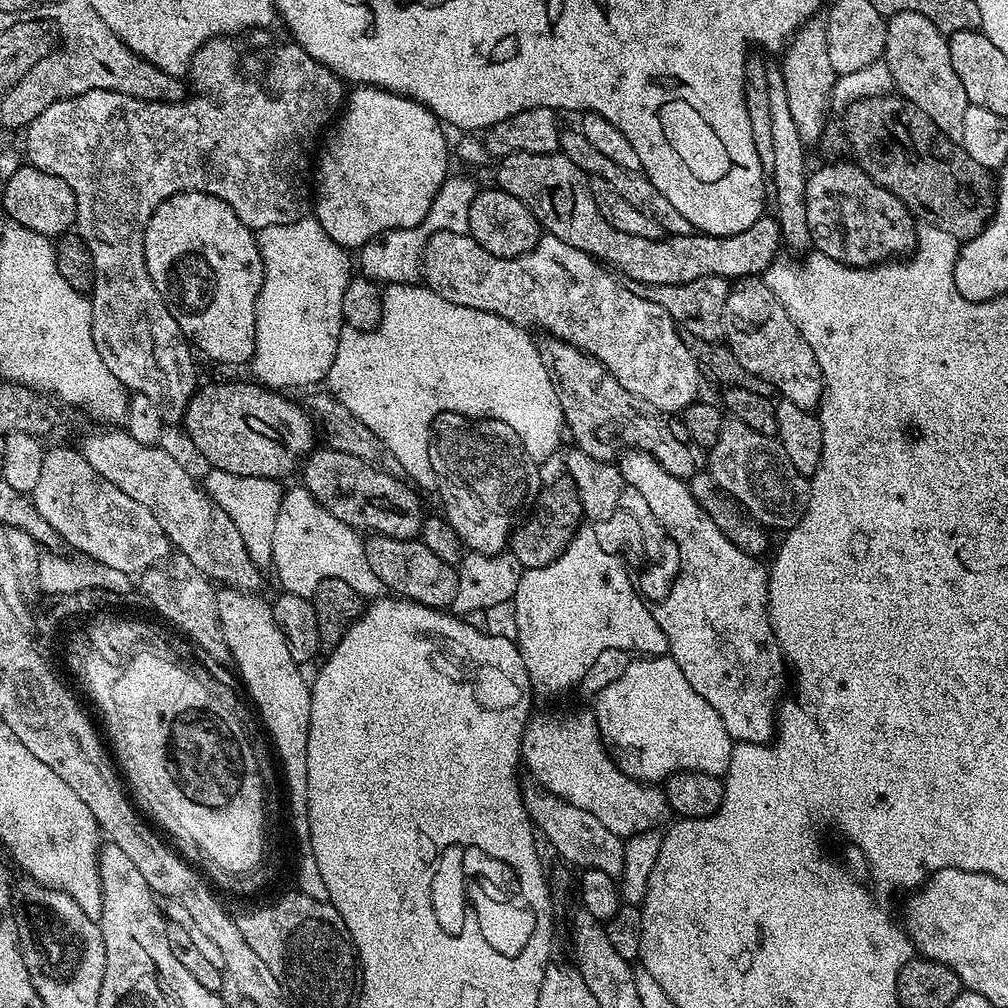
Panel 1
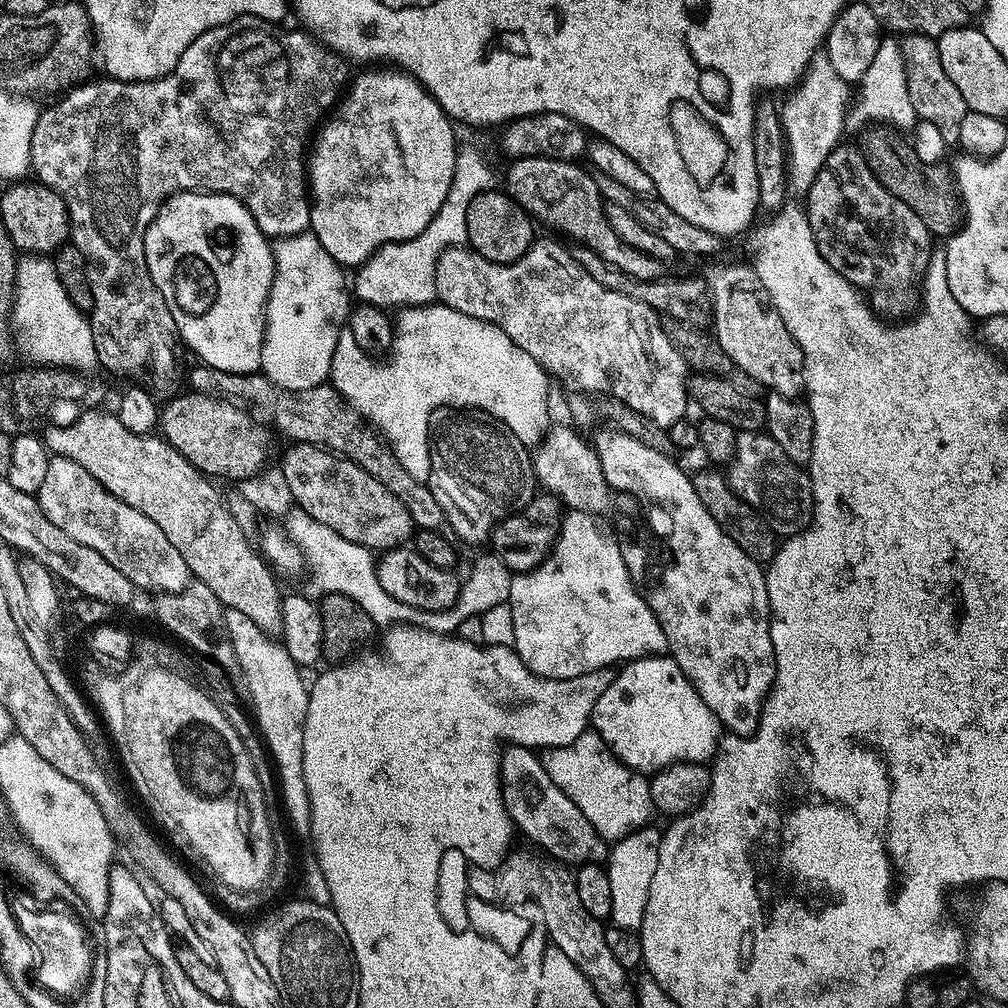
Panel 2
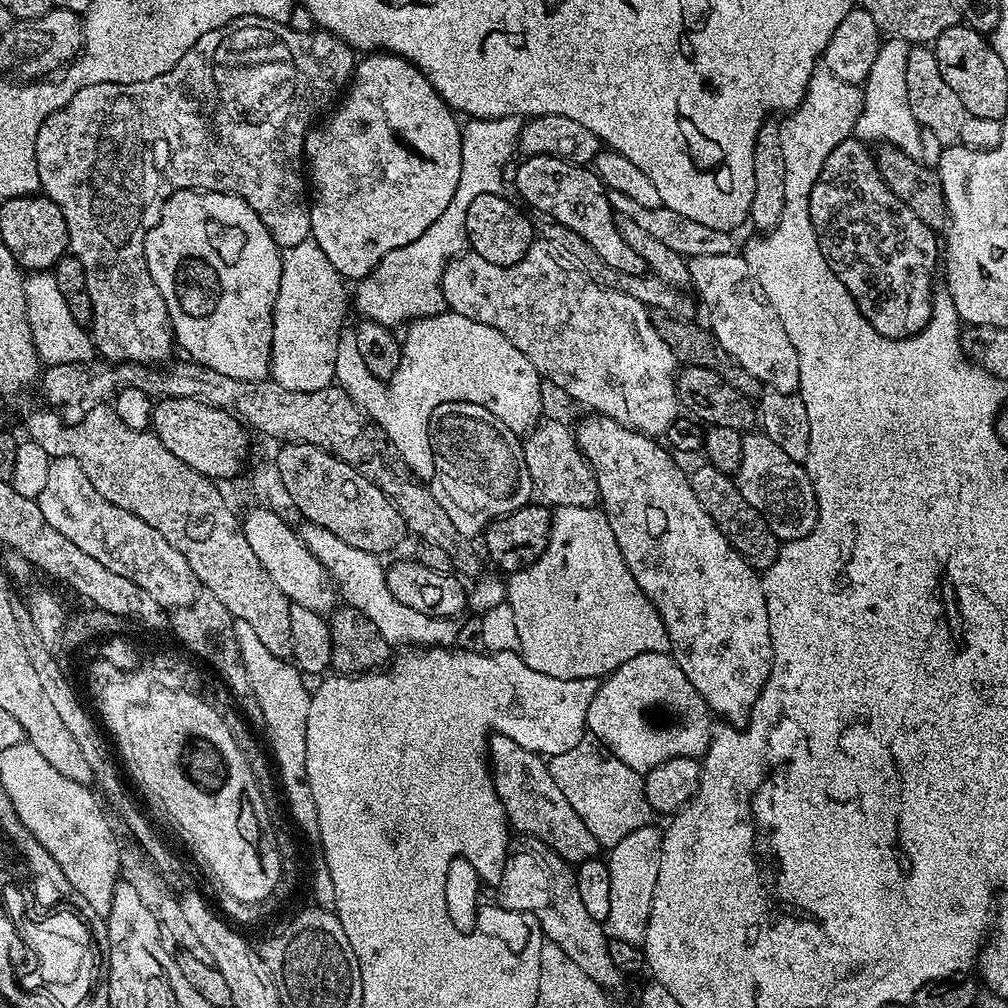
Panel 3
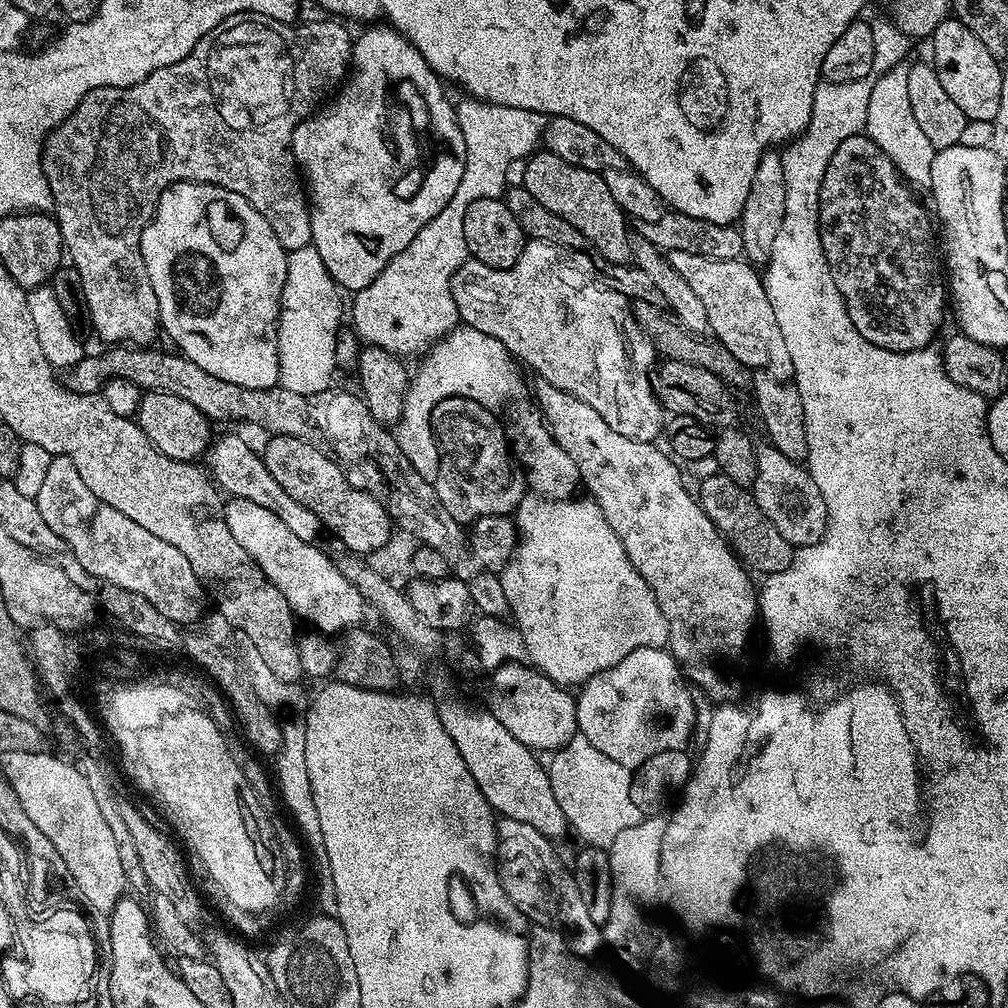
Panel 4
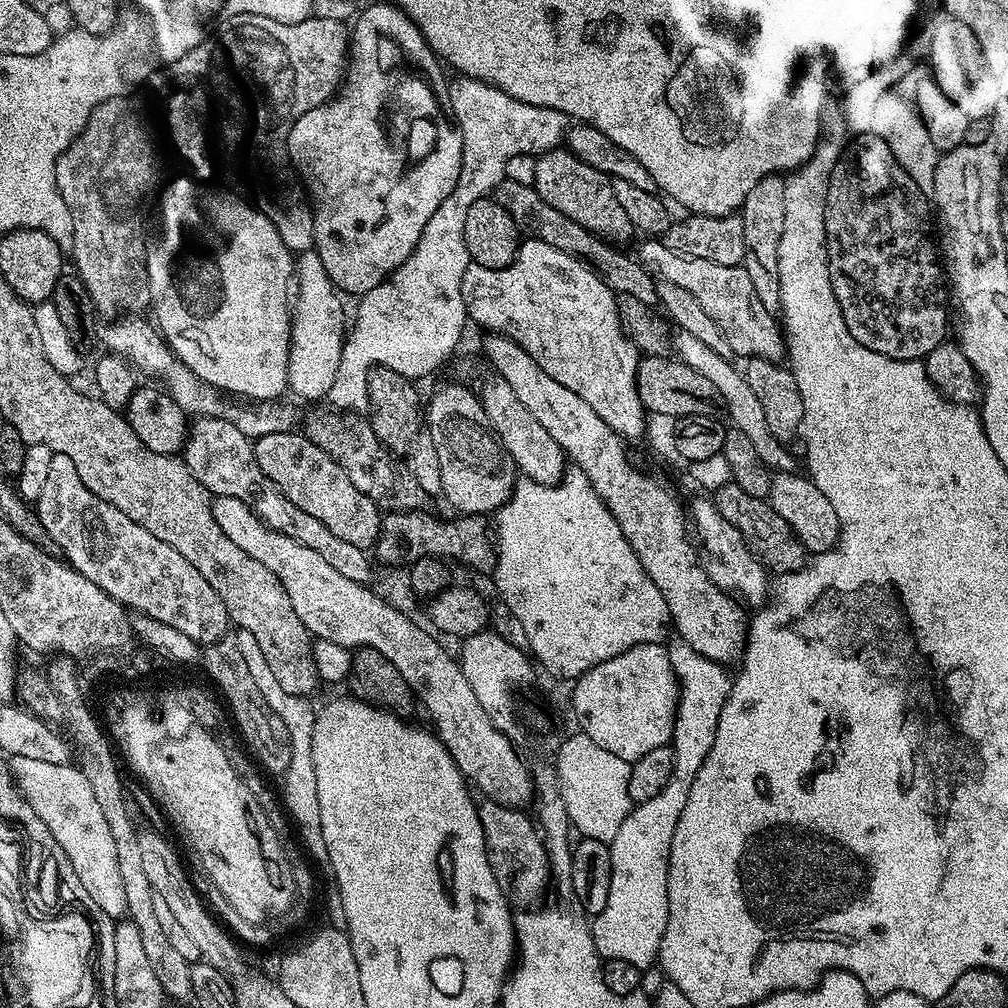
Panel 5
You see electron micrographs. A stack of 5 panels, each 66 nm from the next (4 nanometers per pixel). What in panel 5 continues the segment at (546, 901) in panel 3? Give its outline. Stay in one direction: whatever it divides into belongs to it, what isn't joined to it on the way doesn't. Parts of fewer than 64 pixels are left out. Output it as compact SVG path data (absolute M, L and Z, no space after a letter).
M485 799L483 803L478 807L478 818L482 822L488 861L494 870L498 886L504 893L510 893L511 899L515 903L517 900L520 906L535 905L537 903L535 900L543 894L544 887L548 884L550 871L543 835L538 831L533 817L529 813L529 817L527 816L527 811L496 804L490 799Z

